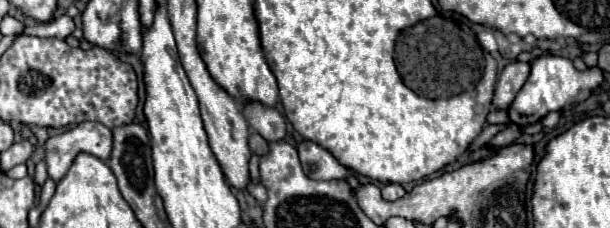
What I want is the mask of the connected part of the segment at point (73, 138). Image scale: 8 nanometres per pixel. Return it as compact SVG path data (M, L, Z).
M82 122L72 130L50 136L44 144L44 158L50 175L62 179L78 152L88 152L100 160L108 160L112 150L112 132L100 122Z

